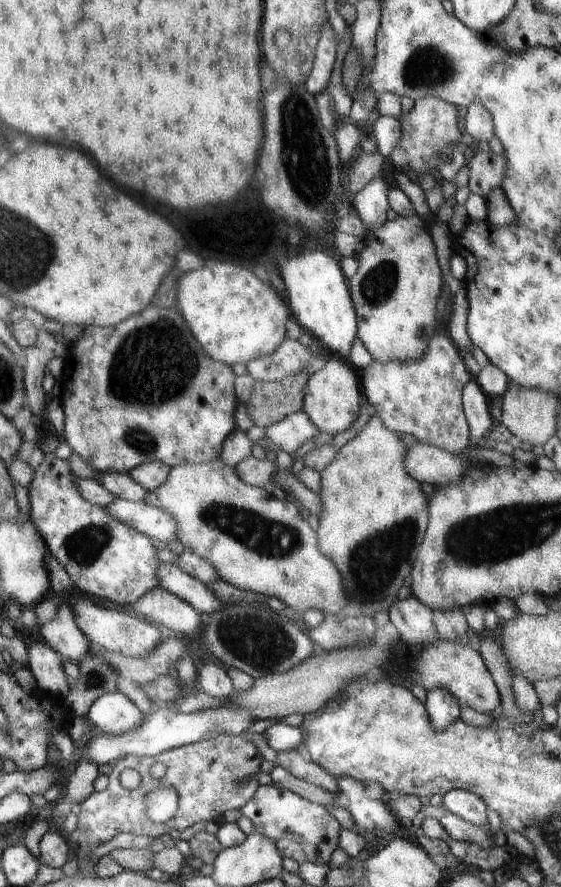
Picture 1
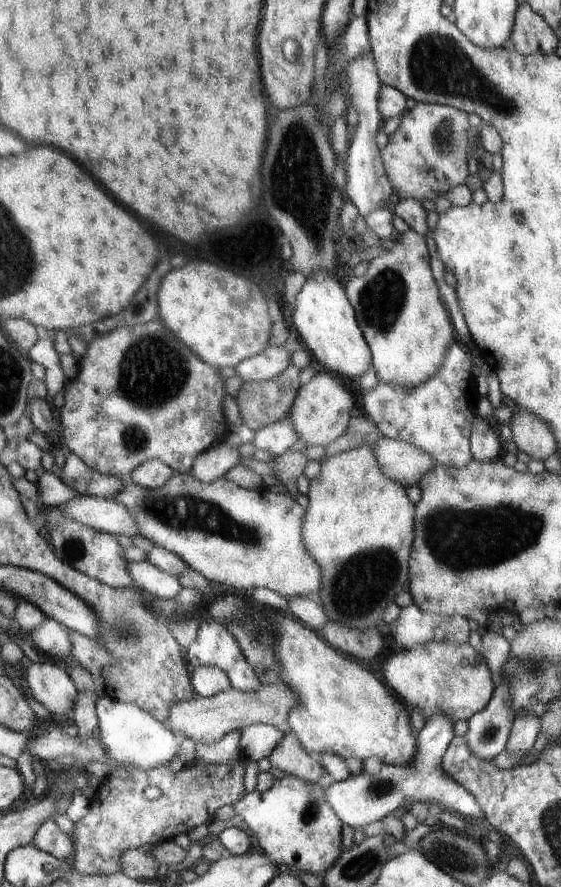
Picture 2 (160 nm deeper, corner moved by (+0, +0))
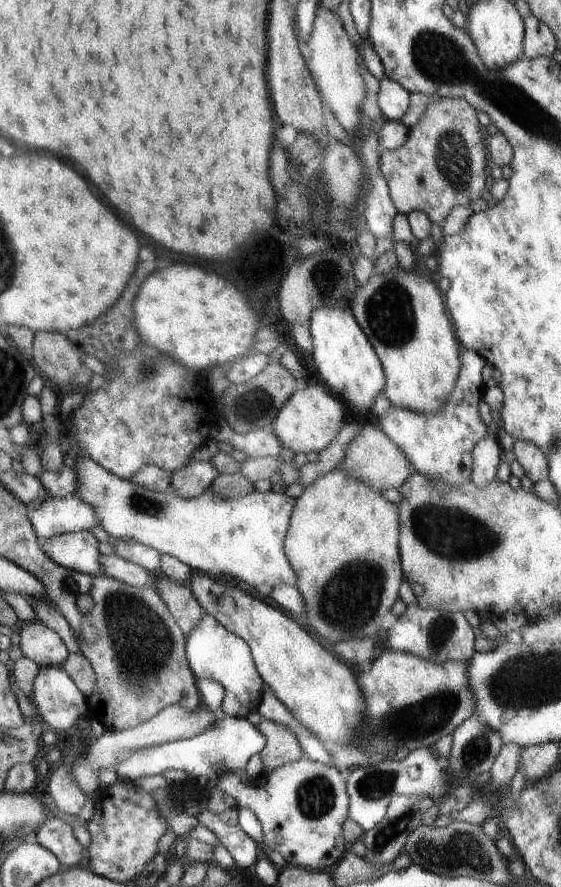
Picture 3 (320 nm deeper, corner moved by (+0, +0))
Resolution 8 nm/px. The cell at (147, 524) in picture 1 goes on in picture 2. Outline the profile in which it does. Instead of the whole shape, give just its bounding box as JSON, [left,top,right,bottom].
[55,496,138,538]

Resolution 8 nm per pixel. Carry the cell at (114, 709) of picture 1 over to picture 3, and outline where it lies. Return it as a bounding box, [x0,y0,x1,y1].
[116,715,266,790]

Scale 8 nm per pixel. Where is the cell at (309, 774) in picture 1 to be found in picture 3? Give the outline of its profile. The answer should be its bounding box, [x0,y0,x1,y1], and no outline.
[257,718,305,768]

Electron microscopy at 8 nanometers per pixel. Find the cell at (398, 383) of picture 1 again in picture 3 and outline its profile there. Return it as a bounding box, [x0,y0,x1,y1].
[378,344,488,486]

